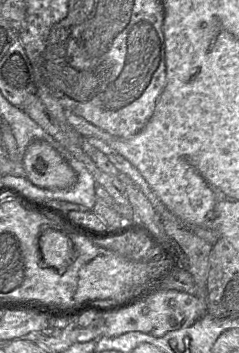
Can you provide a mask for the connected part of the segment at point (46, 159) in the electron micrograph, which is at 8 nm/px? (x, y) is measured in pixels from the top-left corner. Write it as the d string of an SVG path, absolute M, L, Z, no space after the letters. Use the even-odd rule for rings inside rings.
M42 140L33 141L28 145L23 167L26 178L43 189L68 189L77 180L77 175L71 166L50 144Z

